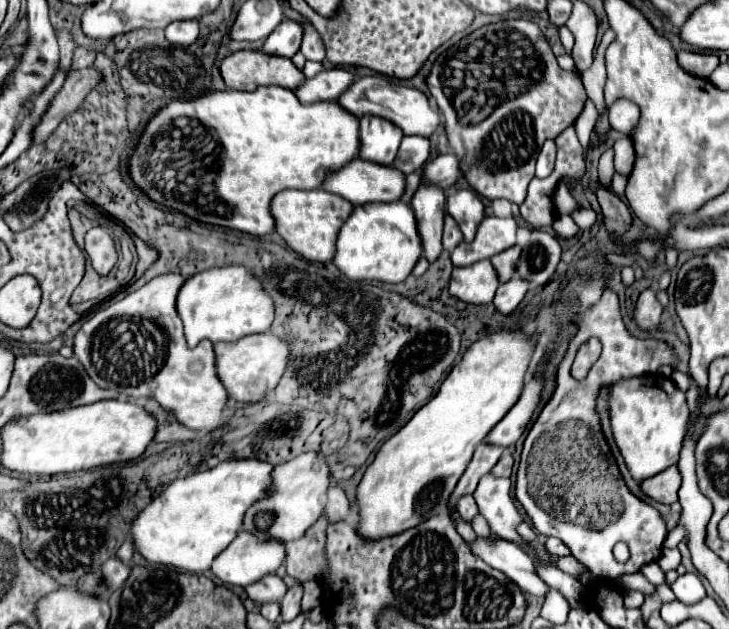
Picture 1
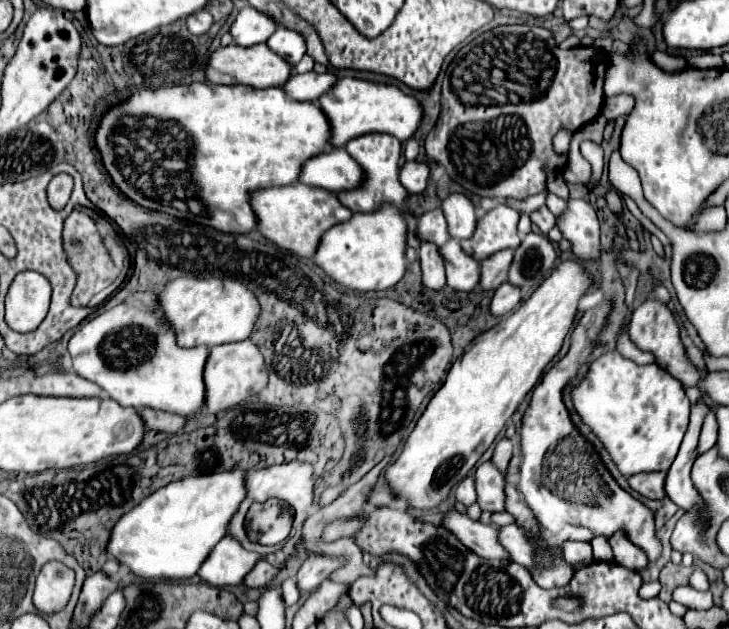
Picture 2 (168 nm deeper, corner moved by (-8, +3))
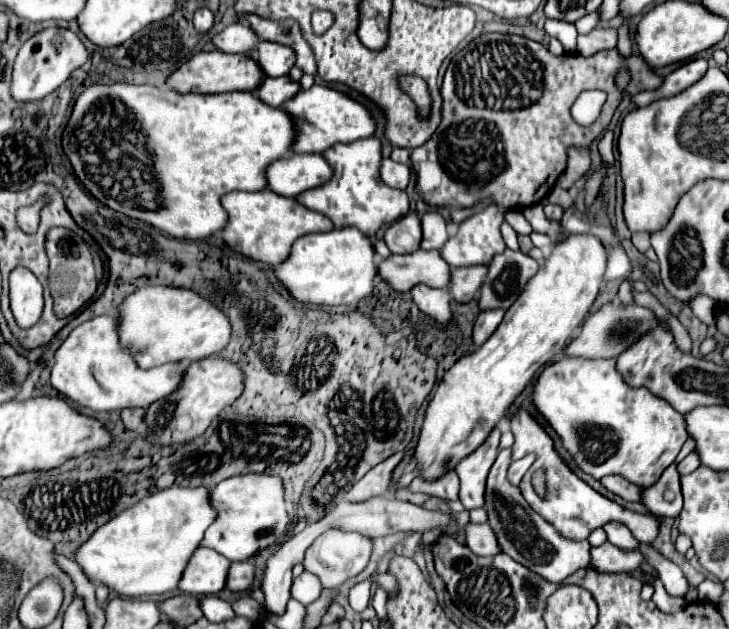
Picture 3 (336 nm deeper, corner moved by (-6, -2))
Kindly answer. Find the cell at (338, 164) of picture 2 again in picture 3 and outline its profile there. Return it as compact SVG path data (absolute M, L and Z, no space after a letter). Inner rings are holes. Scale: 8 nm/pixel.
M289 153L273 161L265 169L267 189L283 197L297 197L301 191L313 189L331 179L331 167L321 155Z

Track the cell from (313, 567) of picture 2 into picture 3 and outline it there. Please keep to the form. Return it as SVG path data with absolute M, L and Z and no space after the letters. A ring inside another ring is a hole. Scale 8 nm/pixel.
M335 527L335 529L329 529L317 537L317 541L307 549L303 565L305 565L305 571L319 577L323 587L337 587L343 581L359 575L367 567L371 551L373 551L371 537L357 533L357 531L343 531L343 529Z

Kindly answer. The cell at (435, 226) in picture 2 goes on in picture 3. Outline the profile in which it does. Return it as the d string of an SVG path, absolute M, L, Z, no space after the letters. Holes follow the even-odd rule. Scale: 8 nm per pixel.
M407 213L405 217L393 221L387 227L383 241L391 253L413 253L419 249L419 237L421 237L419 217Z

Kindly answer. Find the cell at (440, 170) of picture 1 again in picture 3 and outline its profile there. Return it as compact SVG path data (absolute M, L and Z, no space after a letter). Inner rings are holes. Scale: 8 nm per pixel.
M385 157L381 161L381 167L379 167L379 177L385 185L393 187L393 189L407 189L409 185L409 175L411 175L411 169L403 163L395 163L393 159Z

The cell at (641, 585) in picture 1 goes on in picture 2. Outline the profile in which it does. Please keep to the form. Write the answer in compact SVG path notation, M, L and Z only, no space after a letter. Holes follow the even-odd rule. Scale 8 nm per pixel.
M617 532L611 540L609 540L611 548L613 548L613 556L619 564L623 564L629 570L641 572L647 568L647 556L643 550L639 550L637 546L633 546L625 534Z

